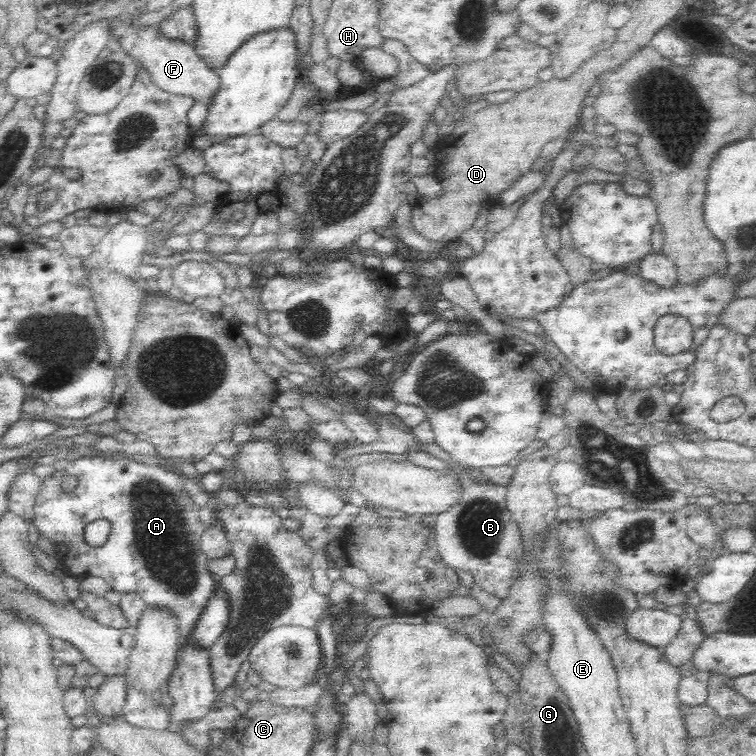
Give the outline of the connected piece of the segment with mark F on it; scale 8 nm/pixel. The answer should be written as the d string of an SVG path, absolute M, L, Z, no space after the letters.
M113 21L114 35L122 38L121 46L129 53L131 58L142 64L152 75L152 80L164 92L176 96L190 96L195 102L201 102L207 107L212 104L214 96L220 90L219 70L211 68L195 50L194 45L186 42L172 42L158 35L156 26L142 28L127 25L123 21Z

